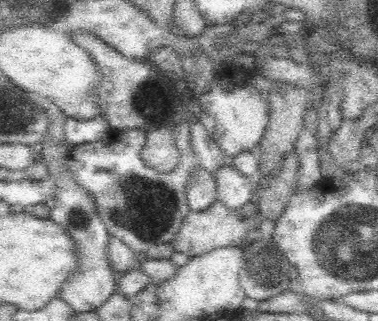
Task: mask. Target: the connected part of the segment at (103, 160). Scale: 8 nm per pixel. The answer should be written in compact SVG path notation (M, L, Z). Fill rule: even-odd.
M186 121L178 125L174 139L180 151L180 161L170 173L158 173L144 165L142 153L146 147L146 133L140 129L112 129L102 141L78 145L68 153L66 167L70 175L92 199L96 215L112 235L108 243L108 263L118 279L138 267L136 257L146 253L148 247L156 243L172 243L186 215L192 211L188 207L186 187L192 177L190 173L194 173L194 169L200 165L192 145L192 123Z

